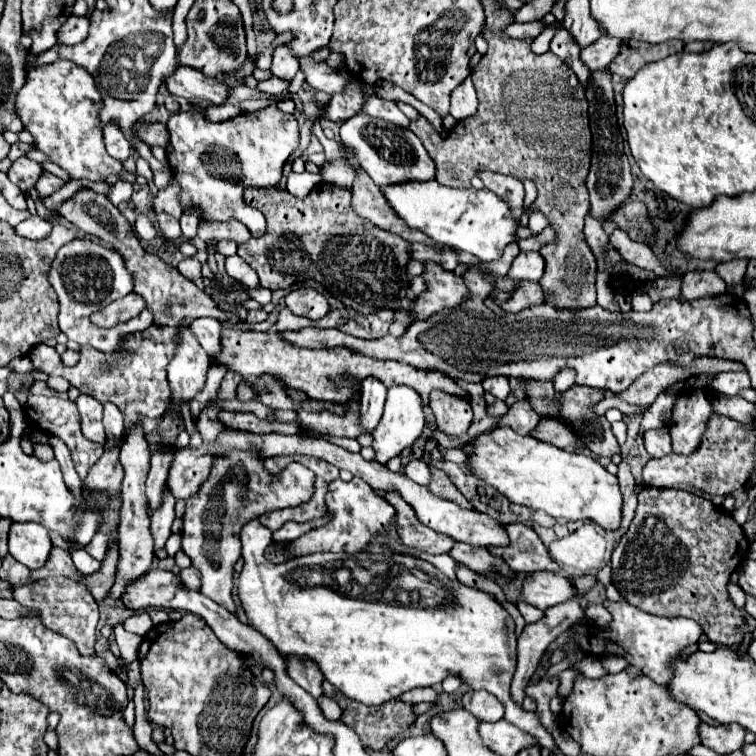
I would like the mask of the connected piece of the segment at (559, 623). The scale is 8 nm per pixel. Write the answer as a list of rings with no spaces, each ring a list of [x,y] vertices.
[[[586,575],[586,577],[574,577],[574,587],[578,589],[578,597],[574,597],[572,601],[566,601],[566,603],[562,603],[562,605],[550,607],[550,609],[544,613],[544,619],[540,619],[538,623],[532,623],[532,625],[526,625],[526,627],[524,627],[522,635],[518,637],[518,669],[516,669],[516,673],[514,673],[512,687],[510,687],[510,693],[512,693],[512,701],[514,701],[514,703],[522,705],[522,699],[526,697],[524,689],[526,689],[530,677],[534,675],[536,667],[540,665],[540,659],[542,659],[546,647],[548,647],[560,633],[564,633],[570,625],[574,625],[578,619],[584,617],[584,611],[582,611],[582,607],[580,607],[580,599],[590,591],[590,587],[592,587],[594,583],[596,583],[596,577],[588,577],[588,575]]]

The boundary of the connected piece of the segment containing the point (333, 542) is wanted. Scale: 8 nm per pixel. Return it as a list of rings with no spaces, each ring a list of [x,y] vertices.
[[[338,477],[338,481],[332,481],[328,485],[328,493],[326,493],[326,505],[330,505],[328,513],[332,515],[332,521],[326,527],[320,529],[312,529],[306,535],[302,535],[300,539],[292,541],[292,545],[288,547],[290,555],[306,555],[306,553],[320,553],[320,551],[344,551],[344,553],[358,553],[366,547],[366,543],[374,537],[386,535],[388,525],[394,521],[394,507],[380,497],[372,487],[368,487],[368,483],[360,481],[360,479],[352,479],[352,481],[342,481]]]

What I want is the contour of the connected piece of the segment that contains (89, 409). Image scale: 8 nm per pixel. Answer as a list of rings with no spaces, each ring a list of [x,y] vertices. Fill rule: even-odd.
[[[80,395],[76,399],[76,405],[78,405],[78,411],[80,411],[80,417],[82,417],[82,433],[104,445],[106,441],[106,433],[104,433],[104,427],[102,427],[102,403],[96,401],[92,395]]]

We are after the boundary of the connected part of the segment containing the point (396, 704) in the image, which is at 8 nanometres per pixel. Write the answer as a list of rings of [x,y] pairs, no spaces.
[[[322,683],[322,689],[326,691],[328,697],[332,697],[340,707],[342,707],[342,717],[340,721],[344,721],[344,725],[352,727],[358,735],[360,735],[360,741],[362,745],[386,745],[388,741],[400,737],[414,721],[416,721],[416,713],[414,713],[414,705],[412,703],[404,703],[402,699],[396,699],[396,701],[386,701],[384,705],[380,707],[368,707],[368,705],[360,705],[358,701],[352,701],[348,697],[344,697],[338,689],[334,687],[324,687]]]

